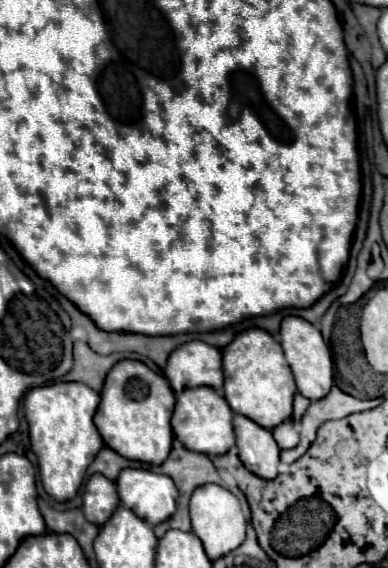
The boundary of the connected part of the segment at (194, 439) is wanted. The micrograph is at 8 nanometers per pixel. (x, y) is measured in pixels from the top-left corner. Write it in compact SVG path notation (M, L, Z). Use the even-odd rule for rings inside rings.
M188 388L182 392L176 400L174 416L172 416L172 430L174 436L192 452L200 452L206 456L220 456L226 454L236 438L234 438L234 428L232 428L232 410L226 404L224 396L218 394L214 388Z

